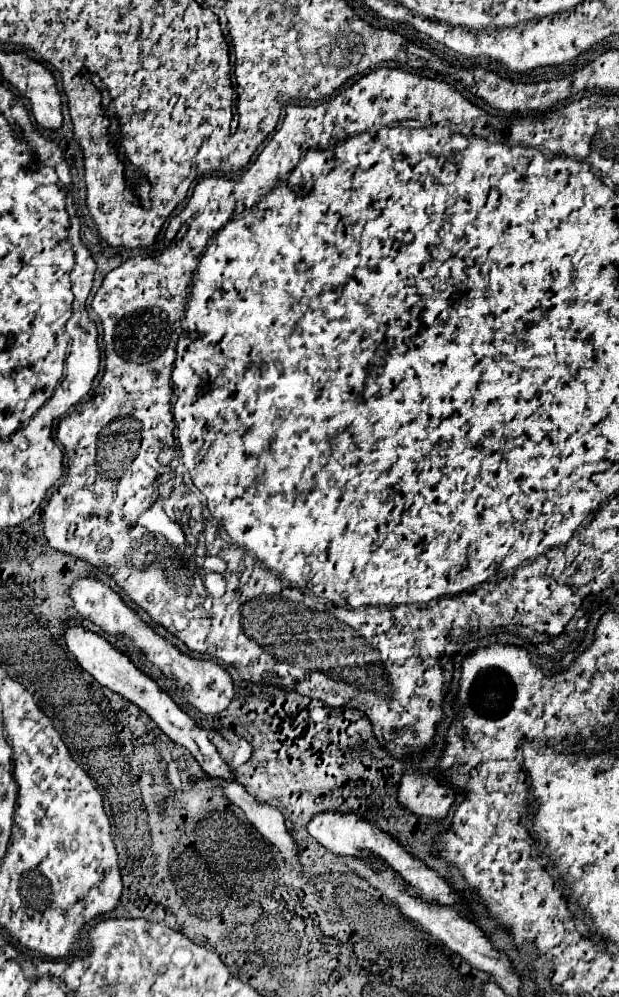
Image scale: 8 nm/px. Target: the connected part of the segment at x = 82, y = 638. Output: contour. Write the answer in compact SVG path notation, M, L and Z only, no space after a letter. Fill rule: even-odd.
M69 626L65 628L65 642L67 648L75 654L75 658L79 660L79 664L83 666L83 670L87 670L101 686L121 694L123 698L127 698L129 702L137 704L143 712L147 712L151 716L151 720L161 728L161 732L171 738L175 744L187 748L195 760L201 764L203 772L209 778L235 778L235 768L239 764L243 764L245 760L249 760L253 748L249 742L237 738L233 732L227 730L203 730L195 724L195 720L191 716L187 716L173 700L167 692L163 692L157 682L153 678L149 678L145 672L141 672L121 650L117 650L115 646L111 646L103 636L85 630L83 626ZM231 748L231 760L223 758L223 752Z

